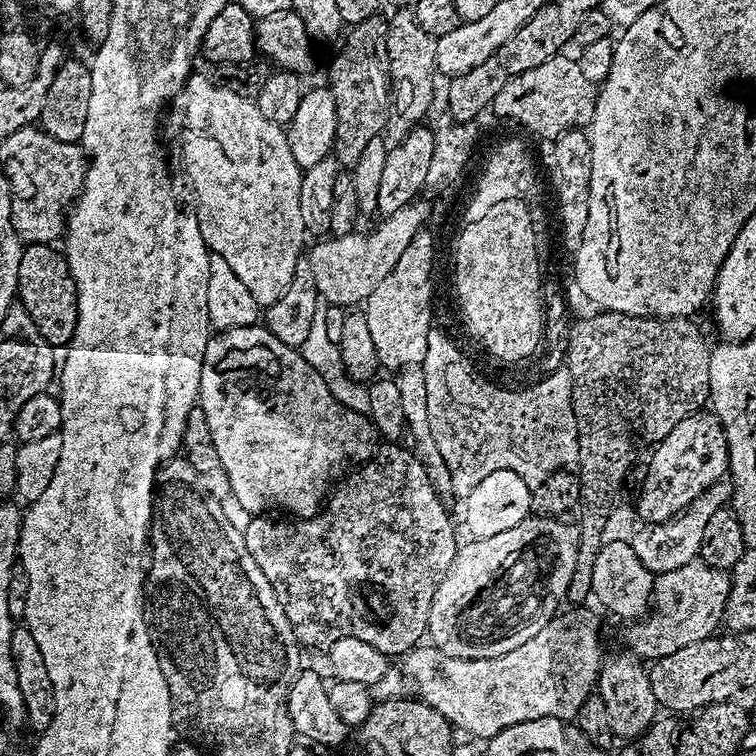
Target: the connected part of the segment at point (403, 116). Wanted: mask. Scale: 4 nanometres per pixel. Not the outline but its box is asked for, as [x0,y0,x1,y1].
[382,10,437,126]

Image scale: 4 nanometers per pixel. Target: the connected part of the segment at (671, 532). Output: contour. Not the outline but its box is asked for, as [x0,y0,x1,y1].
[636,477,735,575]

